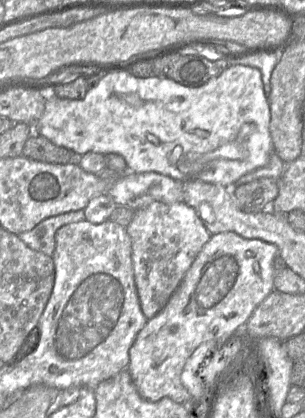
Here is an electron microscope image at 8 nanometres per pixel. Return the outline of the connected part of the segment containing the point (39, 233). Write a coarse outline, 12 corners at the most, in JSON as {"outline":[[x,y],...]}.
{"outline":[[84,210],[46,218],[17,236],[29,248],[52,257],[63,225],[85,219]]}

